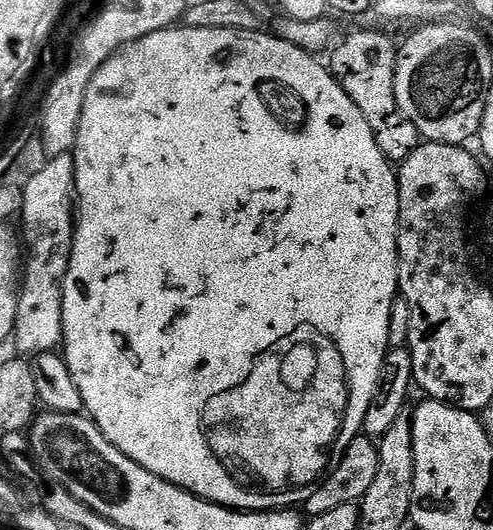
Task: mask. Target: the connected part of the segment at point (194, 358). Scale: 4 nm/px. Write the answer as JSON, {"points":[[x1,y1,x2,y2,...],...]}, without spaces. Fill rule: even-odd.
{"points":[[184,25,166,27,163,31,154,31,134,43,127,44,102,65,91,77,87,85,83,101,81,120,78,123,77,143,72,149,75,161,75,181,77,194,75,203,75,230,73,232,73,248,67,265,65,280,61,283,61,300,63,301,63,358,70,370,71,378,79,393,82,394,82,405,88,418,131,461,143,465,147,473,155,473,155,477,163,477,171,485,183,489,187,493,197,495,220,507,231,507,234,511,280,511,293,509,303,505,311,495,325,484,325,478,343,461,343,453,347,453,347,445,356,435,362,434,367,405,375,397,375,389,379,385,379,373,383,369,383,357,390,350,389,326,391,325,391,309,399,297,397,286,397,226,399,225,399,185,394,164,379,149,375,141,375,133,367,126,363,113,359,113,355,101,343,93,339,81,333,76,324,62,321,63,316,54,299,49,287,41,278,39,276,34,265,35,264,30,240,31,239,29,191,29],[263,82,285,83,298,94,305,106,307,116,300,129,290,129,284,122,273,116,268,106,261,99,258,87]]}

